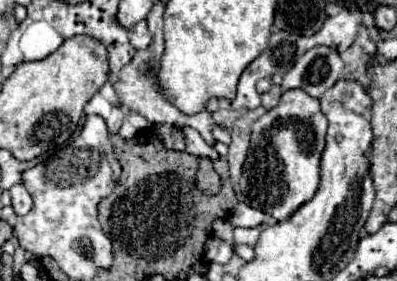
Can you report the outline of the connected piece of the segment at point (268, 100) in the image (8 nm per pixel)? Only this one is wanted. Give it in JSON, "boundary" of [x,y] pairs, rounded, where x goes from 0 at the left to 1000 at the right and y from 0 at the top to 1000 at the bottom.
{"boundary":[[[690,302],[690,317],[680,317],[675,331],[660,338],[660,381],[665,381],[665,388],[685,388],[685,381],[695,381],[700,359],[705,359],[705,338],[710,338],[705,302]]]}

